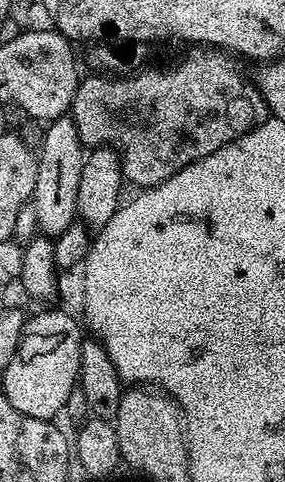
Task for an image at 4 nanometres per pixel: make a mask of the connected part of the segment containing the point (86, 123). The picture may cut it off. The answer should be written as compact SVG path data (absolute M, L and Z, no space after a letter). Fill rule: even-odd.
M194 46L189 51L190 53L187 54L186 60L172 65L171 68L142 68L139 72L132 73L131 76L126 76L127 74L89 74L90 76L83 75L78 81L78 89L74 95L74 103L70 106L69 115L74 117L74 125L83 145L90 148L101 148L103 146L113 148L122 160L123 177L129 183L131 180L132 183L139 184L137 186L139 189L155 188L160 182L172 178L172 174L184 170L184 166L196 162L200 158L208 158L208 154L212 154L216 150L220 150L220 146L240 138L251 128L258 128L268 118L266 99L262 97L262 92L259 88L254 87L247 77L246 80L242 77L242 72L238 69L237 64L239 61L233 55L227 54L222 50L215 50L210 46Z

